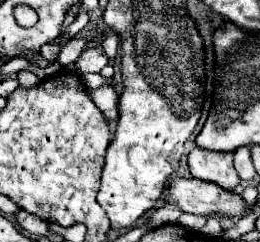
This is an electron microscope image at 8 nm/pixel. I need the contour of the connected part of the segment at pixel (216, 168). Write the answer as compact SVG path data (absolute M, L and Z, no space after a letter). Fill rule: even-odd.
M195 147L187 157L187 165L189 165L191 177L211 181L227 191L235 191L235 187L241 181L233 167L231 153L207 153L205 149Z

